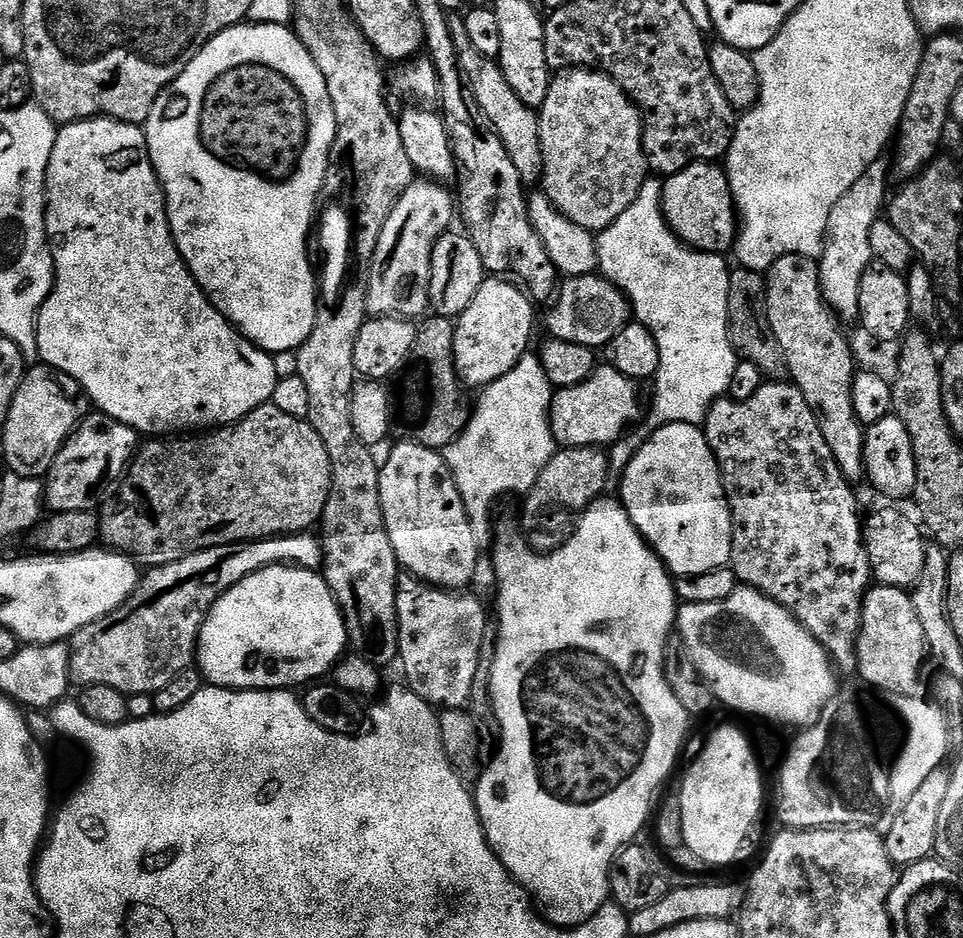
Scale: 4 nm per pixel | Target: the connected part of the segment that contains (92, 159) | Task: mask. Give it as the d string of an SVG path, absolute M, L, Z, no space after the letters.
M98 116L94 120L65 124L57 131L44 183L44 225L52 251L56 281L52 284L52 293L40 307L36 319L38 357L51 368L62 370L62 374L70 374L70 378L80 384L81 393L87 399L89 396L100 407L97 409L103 415L130 426L137 434L152 432L148 434L160 438L165 434L192 434L197 430L215 430L226 424L234 424L258 406L271 401L278 379L276 364L272 361L275 359L241 336L240 331L209 302L198 282L190 274L182 254L178 254L178 246L172 237L168 221L168 204L164 201L164 190L160 186L160 179L156 177L141 125Z

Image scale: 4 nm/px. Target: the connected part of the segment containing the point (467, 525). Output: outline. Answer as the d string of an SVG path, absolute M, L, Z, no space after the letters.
M415 442L400 444L388 456L388 461L383 461L380 470L380 501L382 502L382 514L386 522L386 530L390 534L390 546L394 546L396 560L400 563L401 569L405 573L411 574L425 584L431 584L433 588L443 588L445 590L464 590L467 584L476 576L476 567L480 564L480 548L482 541L474 534L474 526L466 512L466 506L462 502L462 494L458 494L458 486L452 477L452 471L448 469L448 464L444 461L443 455L437 449L427 448Z

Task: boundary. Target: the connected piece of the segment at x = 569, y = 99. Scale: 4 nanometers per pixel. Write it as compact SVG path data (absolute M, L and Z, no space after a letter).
M577 66L552 76L546 102L538 109L540 141L544 154L543 191L570 222L599 234L610 227L638 198L650 169L644 153L644 118L635 102L606 72Z

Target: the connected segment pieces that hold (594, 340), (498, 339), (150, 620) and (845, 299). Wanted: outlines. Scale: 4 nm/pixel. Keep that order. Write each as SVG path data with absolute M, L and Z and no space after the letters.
M599 274L567 277L559 285L548 310L544 324L548 327L547 335L551 339L574 342L593 350L607 349L618 330L630 323L630 305L624 289L614 286Z
M485 278L482 286L478 286L478 294L474 294L474 302L466 306L466 310L455 321L454 334L454 362L456 373L469 389L483 390L488 385L498 382L529 351L528 343L532 340L532 308L533 301L528 299L526 293L510 281L503 278Z
M311 531L294 532L290 536L271 536L265 540L247 540L241 544L214 546L210 550L202 550L198 554L187 556L178 562L170 562L161 568L147 569L143 573L140 584L134 590L134 594L121 608L114 610L108 616L103 616L98 622L94 622L90 626L78 630L70 637L68 649L70 650L70 678L72 679L72 684L77 689L89 688L90 686L114 686L114 690L123 692L129 698L135 698L135 696L151 697L158 690L170 686L170 682L174 682L174 678L178 678L178 674L189 671L193 667L196 660L196 643L200 640L200 631L204 625L204 619L210 614L210 610L216 605L218 598L222 598L222 594L226 594L226 590L238 586L238 582L242 582L242 578L250 578L250 574L258 574L258 570L266 570L275 564L287 564L294 568L311 568L313 570L323 569L324 542L319 535L312 535L316 534L313 534Z
M887 159L875 160L838 198L834 210L830 210L830 222L828 223L828 238L824 241L824 254L819 257L820 265L820 289L824 295L824 303L840 317L841 321L859 321L860 306L858 304L858 292L862 290L862 274L872 263L872 247L870 246L870 230L874 222L881 219L889 199L888 176L890 180L890 164Z

